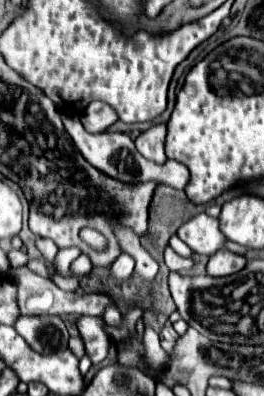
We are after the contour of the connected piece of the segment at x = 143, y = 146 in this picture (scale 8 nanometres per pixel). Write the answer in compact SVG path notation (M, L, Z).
M156 124L137 137L135 146L145 158L162 164L166 160L162 142L164 138L166 138L166 124Z

